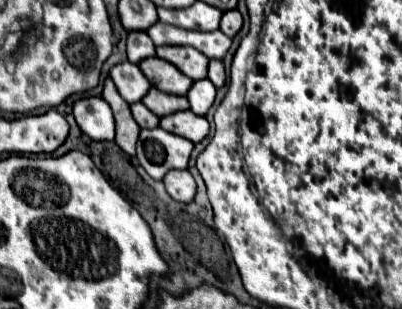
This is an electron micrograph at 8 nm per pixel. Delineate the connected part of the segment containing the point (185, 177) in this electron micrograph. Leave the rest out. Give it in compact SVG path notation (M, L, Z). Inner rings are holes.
M187 169L169 171L163 177L163 185L165 185L167 193L179 203L191 203L195 197L195 179Z

